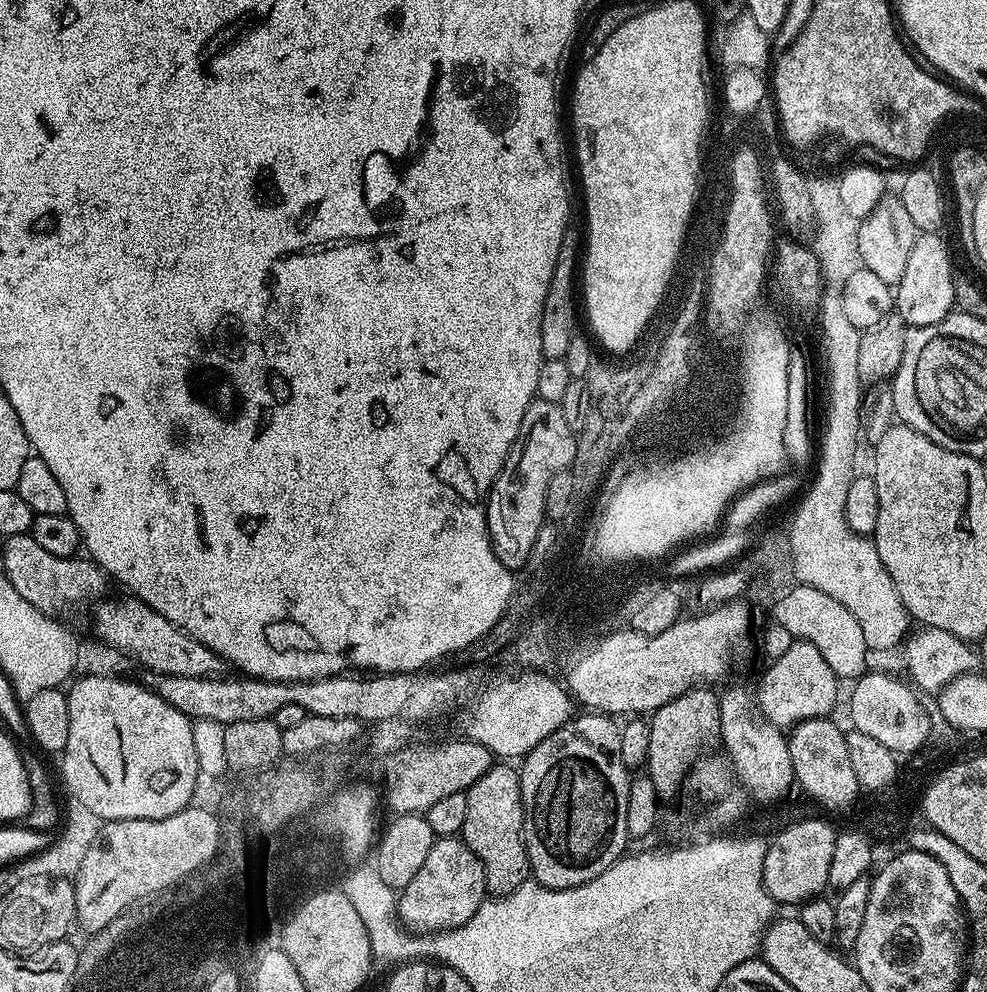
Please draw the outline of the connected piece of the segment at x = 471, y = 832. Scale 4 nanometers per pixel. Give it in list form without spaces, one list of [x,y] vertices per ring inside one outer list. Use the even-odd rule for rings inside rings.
[[[496,762],[493,763],[492,768],[490,770],[486,770],[486,774],[482,774],[482,778],[478,778],[478,782],[474,782],[474,786],[470,786],[468,788],[466,798],[466,822],[462,822],[462,830],[460,831],[460,836],[464,841],[464,845],[476,855],[478,858],[478,862],[482,862],[482,866],[484,867],[484,886],[485,889],[493,897],[497,896],[505,896],[506,894],[510,894],[514,890],[518,890],[518,886],[522,886],[530,876],[530,865],[528,862],[528,851],[526,850],[526,846],[524,845],[524,803],[522,802],[522,786],[520,785],[520,773],[517,771],[515,767],[511,768],[511,763],[508,762]]]

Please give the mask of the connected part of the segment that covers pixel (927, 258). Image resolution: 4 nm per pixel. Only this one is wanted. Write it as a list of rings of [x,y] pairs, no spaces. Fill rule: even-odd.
[[[921,232],[910,250],[910,259],[906,262],[906,271],[902,273],[902,282],[894,288],[894,312],[901,316],[908,328],[930,326],[942,322],[954,311],[956,295],[952,272],[952,256],[948,253],[948,244],[940,232]]]

